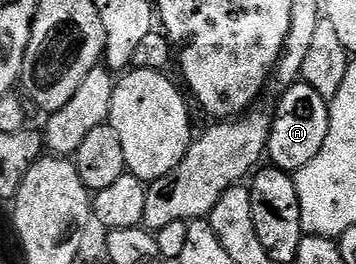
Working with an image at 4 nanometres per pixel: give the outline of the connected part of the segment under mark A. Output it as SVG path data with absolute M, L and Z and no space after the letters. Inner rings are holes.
M298 83L285 90L276 102L277 109L272 110L273 126L269 128L269 144L267 157L276 168L293 175L297 170L307 167L315 155L319 155L319 147L323 147L323 139L327 139L329 130L329 102L315 91L315 87Z

